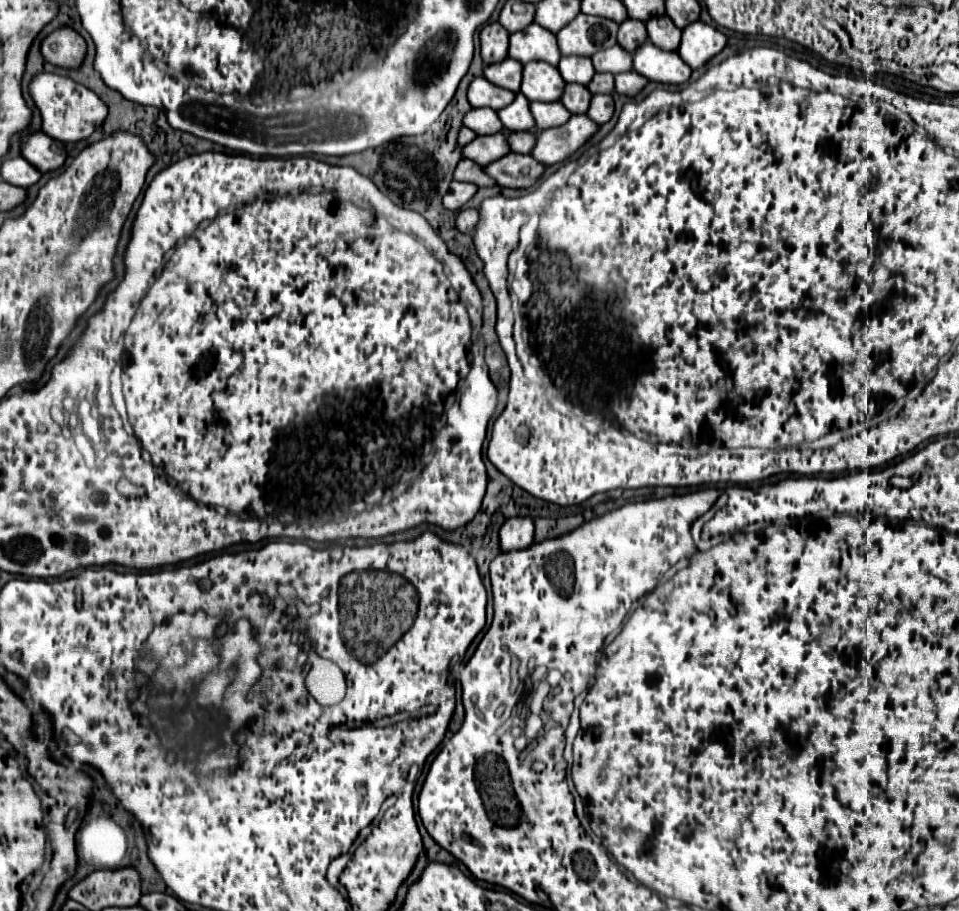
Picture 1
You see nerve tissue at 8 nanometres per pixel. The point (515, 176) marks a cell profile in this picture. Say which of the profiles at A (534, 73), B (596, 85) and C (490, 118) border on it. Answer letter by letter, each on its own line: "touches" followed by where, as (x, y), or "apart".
A: apart
B: apart
C: apart

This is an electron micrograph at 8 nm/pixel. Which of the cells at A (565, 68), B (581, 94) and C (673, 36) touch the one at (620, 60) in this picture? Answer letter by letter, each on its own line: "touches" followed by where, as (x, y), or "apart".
A: touches (592, 65)
B: apart
C: apart

